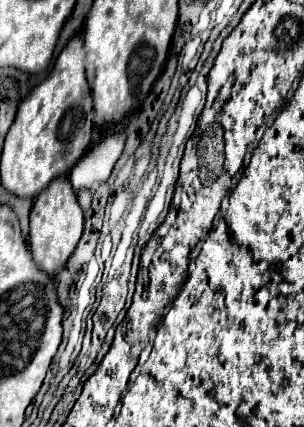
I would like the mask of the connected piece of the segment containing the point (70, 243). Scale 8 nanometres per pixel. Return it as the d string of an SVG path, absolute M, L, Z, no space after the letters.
M65 176L51 180L49 188L45 188L33 202L31 208L31 232L29 232L29 248L35 264L47 274L59 272L71 252L75 250L83 232L83 210L77 202L77 196Z

